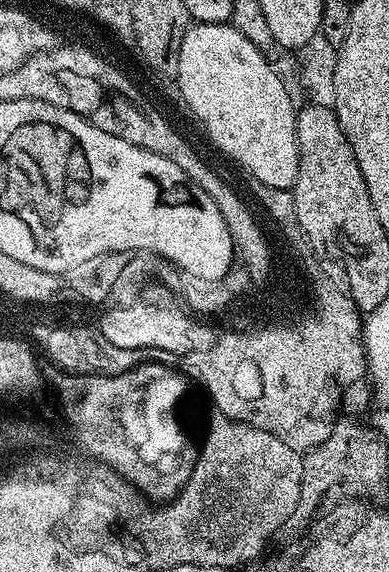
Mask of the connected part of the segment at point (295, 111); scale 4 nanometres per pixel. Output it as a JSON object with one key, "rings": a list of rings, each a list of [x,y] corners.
{"rings":[[[310,29],[302,43],[277,45],[275,56],[266,59],[270,66],[270,74],[278,79],[286,93],[290,114],[294,119],[300,118],[314,104],[322,105],[330,115],[338,117],[337,93],[334,86],[337,50],[338,47],[331,42],[324,30]]]}

